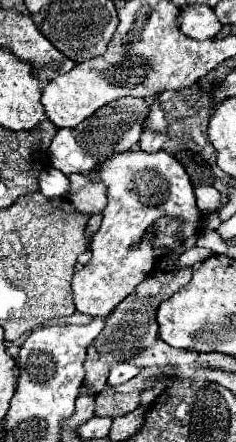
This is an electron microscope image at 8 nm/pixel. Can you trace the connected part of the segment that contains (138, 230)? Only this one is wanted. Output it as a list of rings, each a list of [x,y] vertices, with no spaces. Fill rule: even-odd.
[[[141,150],[115,154],[109,162],[101,164],[99,174],[71,174],[69,179],[69,194],[78,192],[83,184],[91,180],[107,184],[109,202],[103,210],[103,224],[89,244],[93,256],[81,270],[75,272],[71,282],[77,312],[107,318],[115,310],[115,306],[157,268],[157,260],[169,252],[169,248],[155,248],[155,234],[149,232],[155,220],[181,220],[177,238],[183,242],[201,230],[203,212],[197,210],[197,198],[185,168],[179,160],[163,150],[155,154],[147,154]]]

